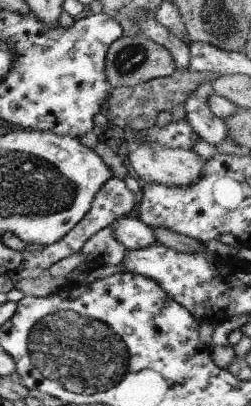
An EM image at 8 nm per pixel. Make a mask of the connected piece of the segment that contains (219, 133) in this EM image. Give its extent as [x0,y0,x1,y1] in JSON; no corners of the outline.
[183,80,229,147]

